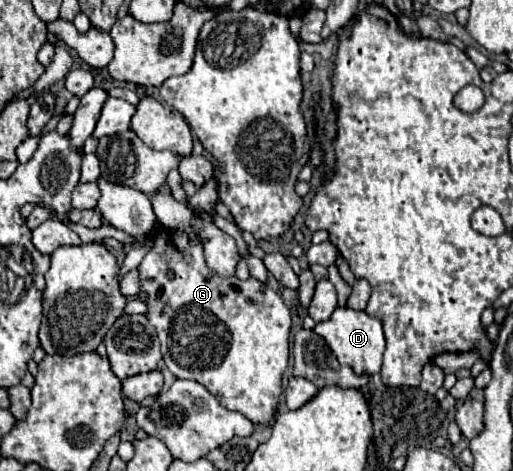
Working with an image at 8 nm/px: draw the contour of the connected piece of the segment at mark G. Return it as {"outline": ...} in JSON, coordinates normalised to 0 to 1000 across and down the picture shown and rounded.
{"outline":[[[306,480],[294,493],[294,505],[298,531],[271,561],[271,582],[275,616],[287,616],[290,624],[287,675],[306,701],[326,781],[345,803],[384,807],[396,815],[431,854],[435,866],[470,875],[493,900],[528,900],[540,879],[544,845],[552,832],[548,811],[563,764],[563,654],[552,645],[536,616],[501,599],[497,590],[474,599],[462,586],[431,590],[411,577],[396,548],[396,522],[372,518],[357,493]]]}

